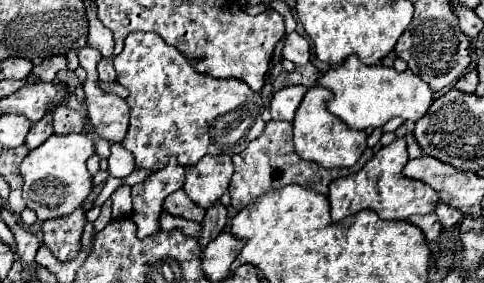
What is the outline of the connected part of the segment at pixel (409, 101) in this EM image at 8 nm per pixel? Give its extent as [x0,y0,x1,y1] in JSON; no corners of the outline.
[319,56,435,130]

